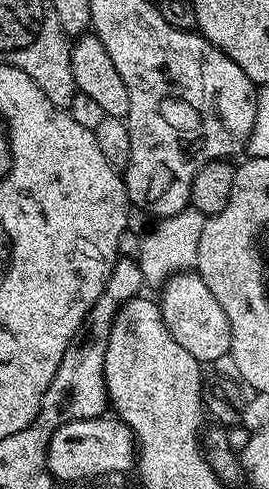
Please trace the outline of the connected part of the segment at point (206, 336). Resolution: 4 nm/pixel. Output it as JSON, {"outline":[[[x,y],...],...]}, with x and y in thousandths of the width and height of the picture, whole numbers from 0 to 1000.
{"outline":[[[684,554],[625,566],[599,585],[599,597],[606,601],[584,607],[584,622],[613,669],[628,669],[628,685],[643,685],[643,693],[658,693],[658,701],[673,701],[673,710],[688,710],[688,718],[703,718],[703,726],[717,726],[717,734],[732,734],[747,742],[796,742],[807,734],[822,734],[822,726],[855,722],[851,652],[836,652],[836,636],[822,636],[822,620],[807,620],[792,595],[777,595],[777,587],[762,587],[762,571],[747,571],[736,556]]]}

